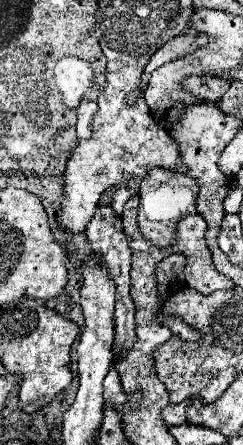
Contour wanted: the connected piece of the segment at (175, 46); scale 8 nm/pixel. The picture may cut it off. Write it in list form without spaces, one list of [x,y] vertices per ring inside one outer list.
[[[180,34],[180,36],[172,38],[170,42],[166,42],[166,44],[150,58],[150,62],[148,62],[148,66],[146,66],[144,72],[150,74],[150,72],[154,72],[156,68],[160,68],[162,64],[190,54],[190,52],[194,50],[192,46],[194,46],[196,42],[198,42],[198,44],[206,44],[206,40],[208,40],[208,36],[204,36],[204,34]]]

